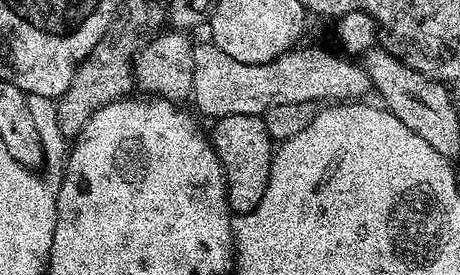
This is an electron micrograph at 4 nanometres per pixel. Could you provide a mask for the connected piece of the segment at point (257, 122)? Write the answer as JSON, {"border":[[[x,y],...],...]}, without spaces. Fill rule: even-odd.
{"border":[[[236,114],[216,119],[212,123],[211,141],[219,164],[225,173],[225,197],[234,215],[251,212],[263,200],[271,176],[271,164],[275,153],[275,143],[269,137],[264,117],[256,114]]]}

